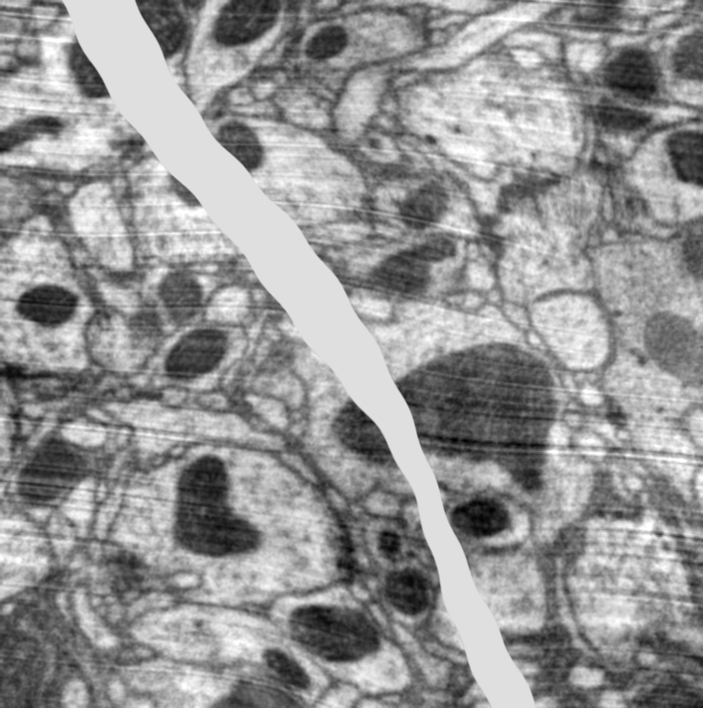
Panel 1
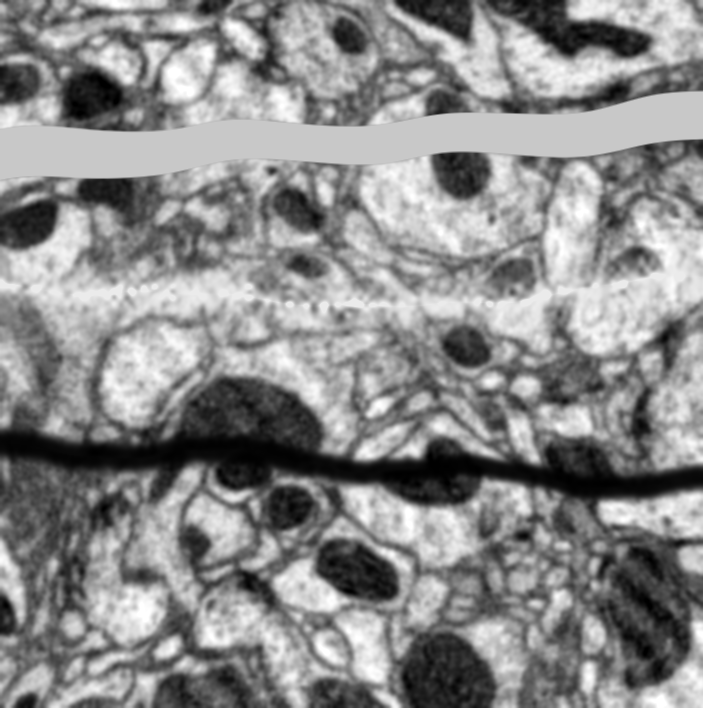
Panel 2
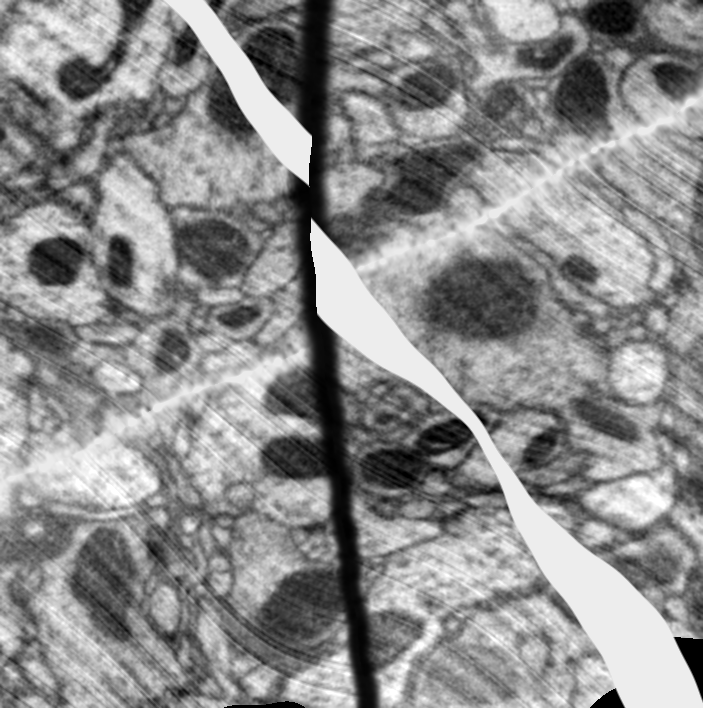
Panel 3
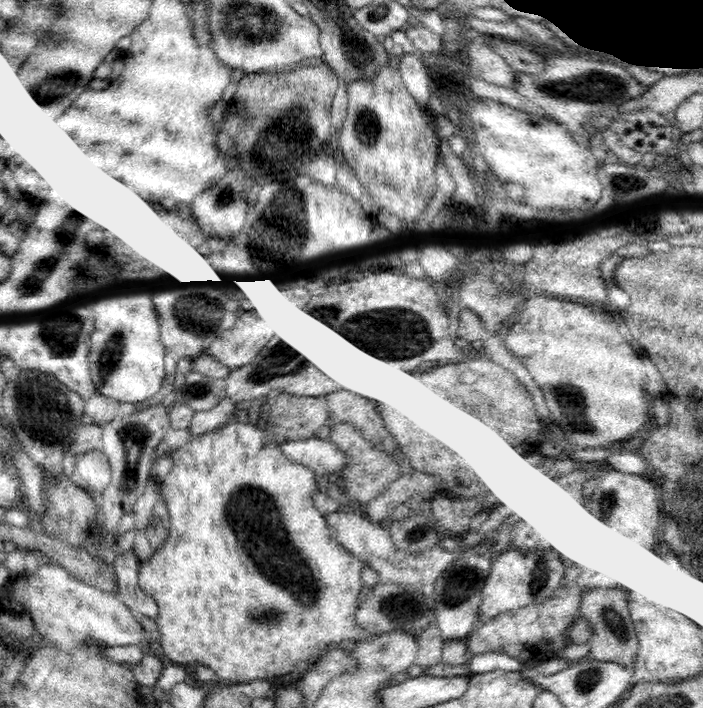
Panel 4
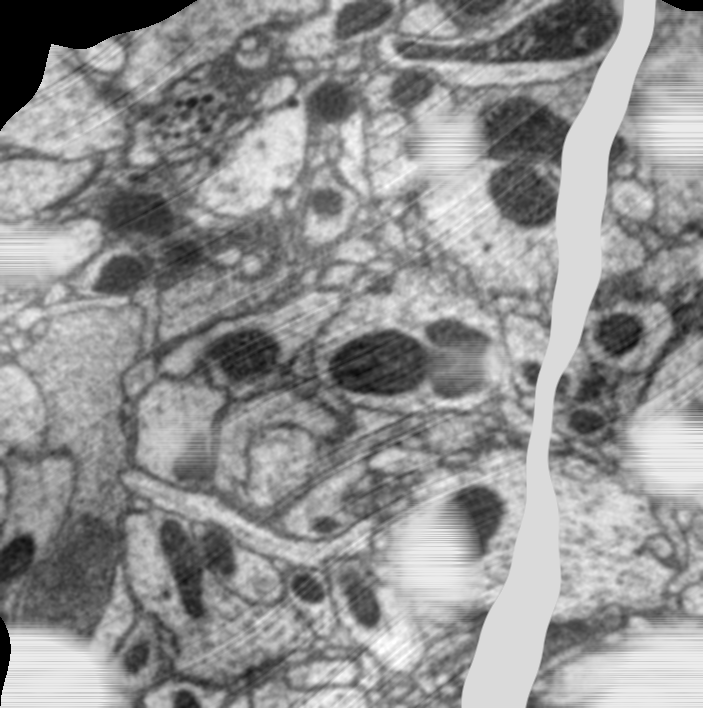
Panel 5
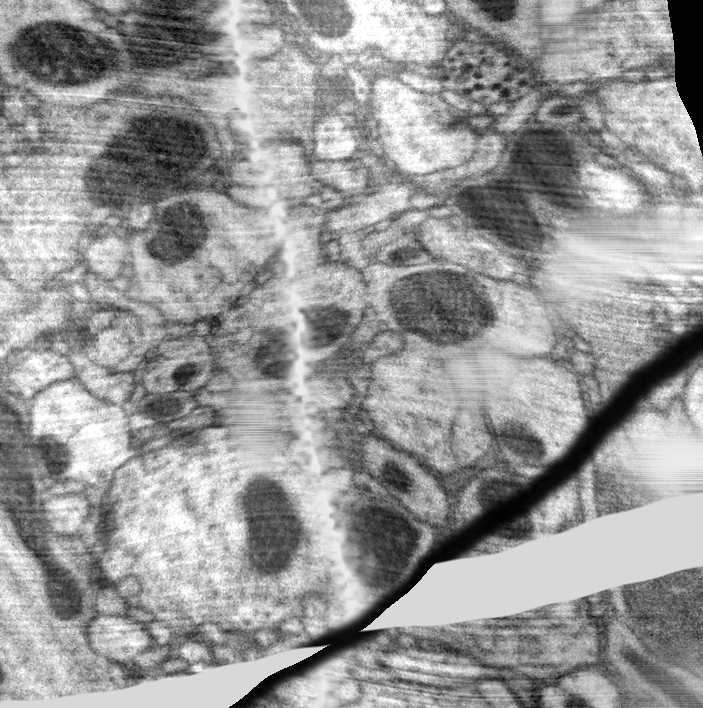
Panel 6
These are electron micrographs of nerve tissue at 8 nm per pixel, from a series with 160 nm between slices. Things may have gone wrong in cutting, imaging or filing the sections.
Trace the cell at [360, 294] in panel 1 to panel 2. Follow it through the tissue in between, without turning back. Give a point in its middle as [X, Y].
[346, 348]

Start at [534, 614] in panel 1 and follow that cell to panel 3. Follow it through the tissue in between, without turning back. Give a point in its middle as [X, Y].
[523, 443]

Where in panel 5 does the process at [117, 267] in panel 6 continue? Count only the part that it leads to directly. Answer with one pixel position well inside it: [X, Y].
[630, 199]

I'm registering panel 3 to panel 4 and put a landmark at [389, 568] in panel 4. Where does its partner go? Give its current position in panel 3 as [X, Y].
[366, 427]

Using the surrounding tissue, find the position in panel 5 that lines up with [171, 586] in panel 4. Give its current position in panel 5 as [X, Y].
[654, 569]

